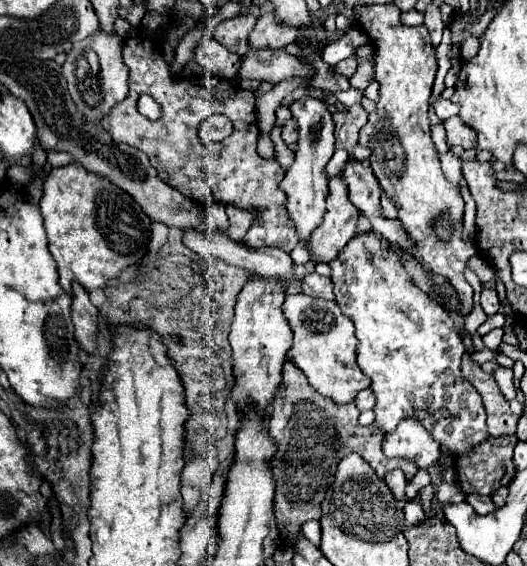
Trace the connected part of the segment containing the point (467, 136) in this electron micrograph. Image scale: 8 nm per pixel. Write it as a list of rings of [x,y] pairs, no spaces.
[[[458,115],[446,119],[444,127],[450,145],[462,145],[464,149],[474,149],[474,131],[470,131],[470,127],[466,127],[466,123],[462,123]]]

